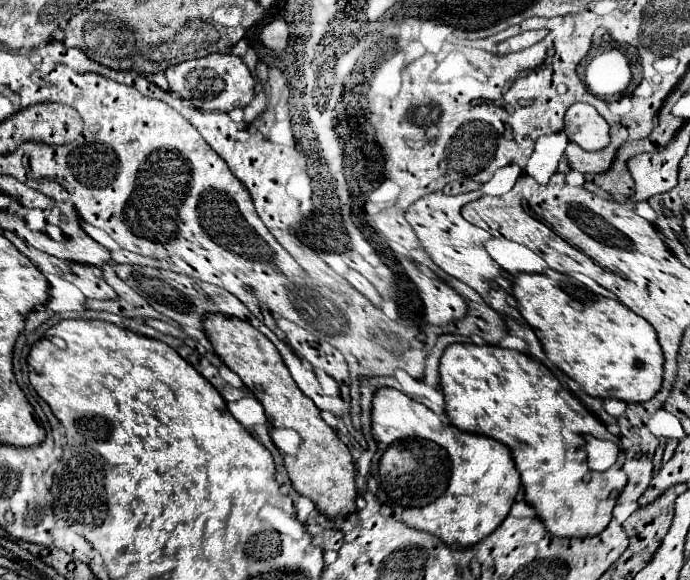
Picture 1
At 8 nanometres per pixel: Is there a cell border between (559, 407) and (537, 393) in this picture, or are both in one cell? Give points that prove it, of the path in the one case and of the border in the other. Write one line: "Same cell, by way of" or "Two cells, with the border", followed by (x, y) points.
Same cell, by way of (547, 398)

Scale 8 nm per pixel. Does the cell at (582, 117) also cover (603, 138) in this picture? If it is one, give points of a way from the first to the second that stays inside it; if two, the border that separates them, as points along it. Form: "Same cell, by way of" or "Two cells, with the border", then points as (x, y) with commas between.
Same cell, by way of (589, 131)

